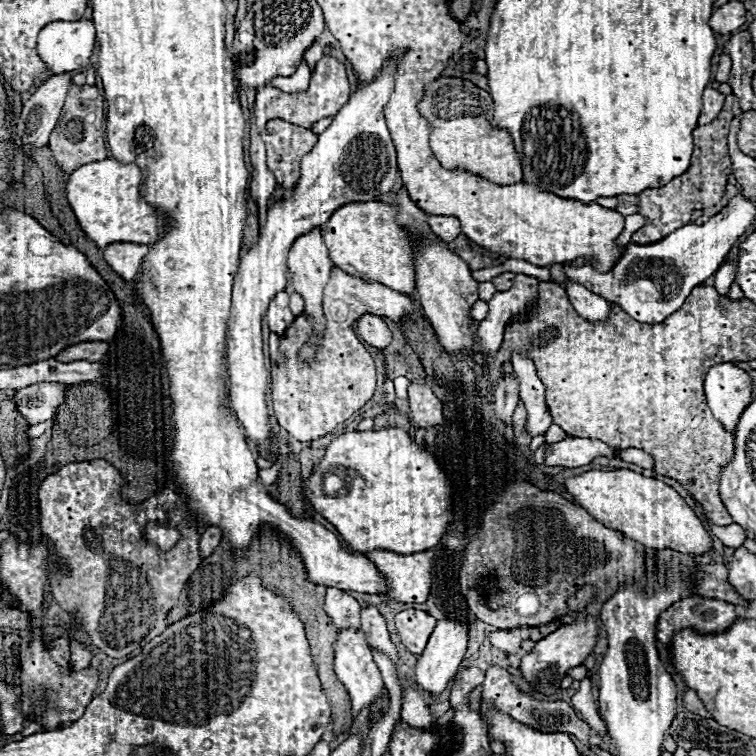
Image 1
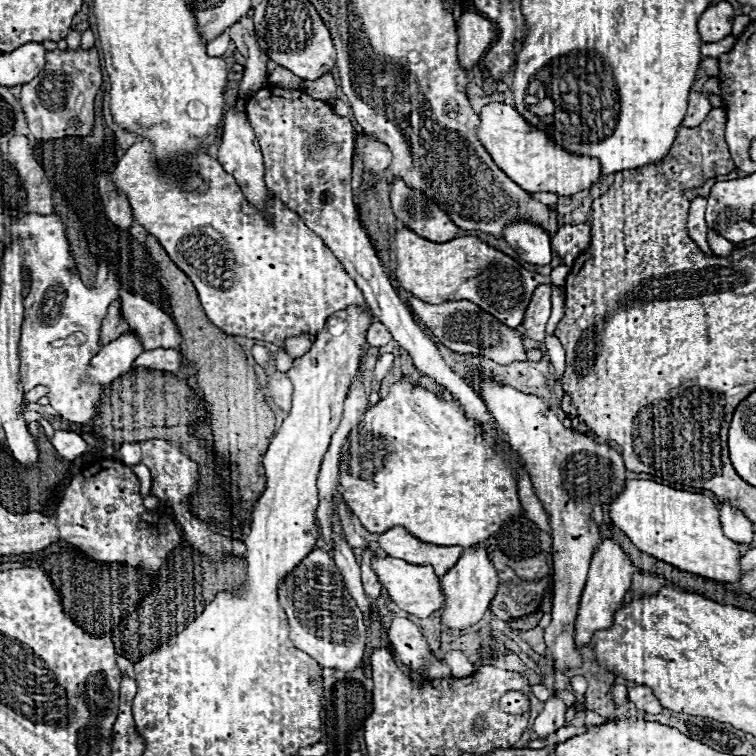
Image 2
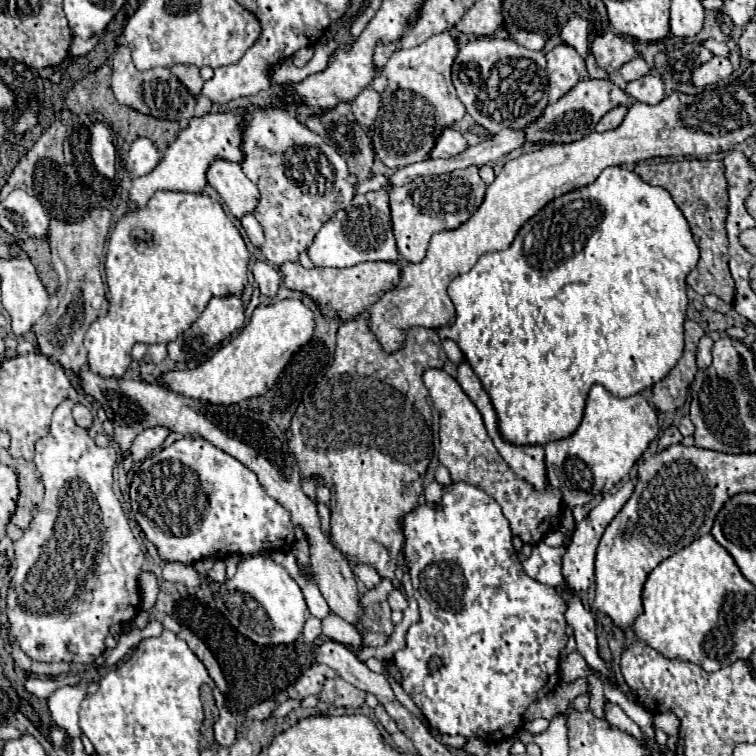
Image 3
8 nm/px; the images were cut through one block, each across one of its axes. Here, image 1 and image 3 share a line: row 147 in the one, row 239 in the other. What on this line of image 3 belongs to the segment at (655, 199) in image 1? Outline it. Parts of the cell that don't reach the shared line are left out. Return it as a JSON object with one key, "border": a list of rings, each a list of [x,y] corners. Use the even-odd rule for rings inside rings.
{"border":[[[696,158],[651,164],[641,162],[637,164],[634,172],[652,186],[662,186],[664,190],[668,190],[690,224],[694,242],[700,248],[700,260],[698,266],[686,278],[688,286],[694,288],[698,294],[716,294],[730,304],[734,300],[734,280],[728,268],[728,238],[724,228],[728,204],[724,164]]]}

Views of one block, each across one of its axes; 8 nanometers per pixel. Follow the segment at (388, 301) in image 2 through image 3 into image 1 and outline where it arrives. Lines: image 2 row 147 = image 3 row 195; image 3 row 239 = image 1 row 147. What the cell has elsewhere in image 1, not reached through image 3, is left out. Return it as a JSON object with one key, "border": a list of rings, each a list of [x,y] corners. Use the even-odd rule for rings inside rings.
{"border":[[[274,118],[266,124],[264,132],[262,132],[262,140],[266,144],[266,158],[268,158],[268,168],[272,170],[272,174],[276,176],[276,182],[286,188],[286,190],[294,190],[298,180],[300,180],[300,162],[302,158],[316,146],[318,136],[302,126],[294,126],[290,122],[284,122],[282,118]]]}

